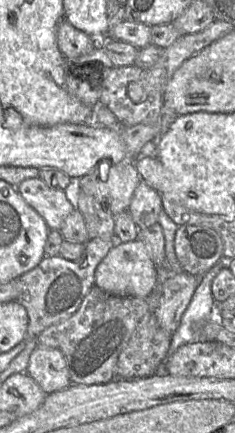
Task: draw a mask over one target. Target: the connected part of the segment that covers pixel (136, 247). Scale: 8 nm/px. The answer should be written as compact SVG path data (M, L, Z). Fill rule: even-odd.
M140 238L129 242L116 242L98 264L94 283L112 295L146 298L157 285L157 267Z

